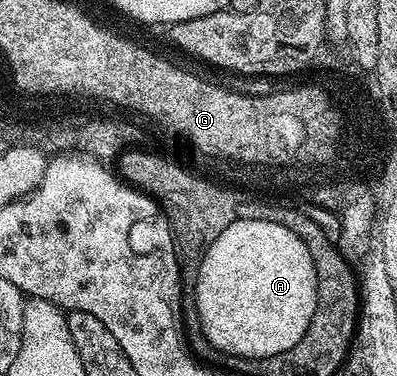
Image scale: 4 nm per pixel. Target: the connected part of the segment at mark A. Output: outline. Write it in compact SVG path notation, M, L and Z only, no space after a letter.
M236 219L210 244L195 270L202 333L217 351L231 356L275 356L303 339L315 315L316 271L309 248L287 227Z

